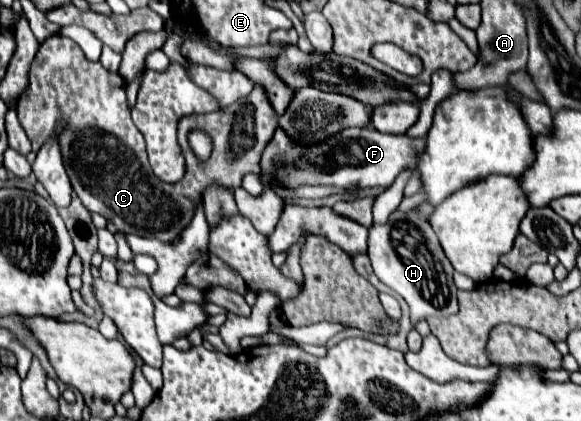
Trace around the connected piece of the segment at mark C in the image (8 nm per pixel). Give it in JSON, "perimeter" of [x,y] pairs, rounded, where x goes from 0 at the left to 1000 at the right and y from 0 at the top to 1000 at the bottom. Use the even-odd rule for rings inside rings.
{"perimeter":[[[107,83],[83,88],[69,102],[52,154],[45,221],[31,235],[28,268],[55,335],[55,359],[65,359],[93,325],[100,287],[114,287],[100,344],[107,344],[120,435],[151,501],[179,511],[213,553],[238,553],[286,577],[299,572],[327,534],[341,468],[361,435],[413,444],[417,416],[448,411],[448,363],[478,302],[478,268],[472,268],[451,202],[441,202],[427,230],[410,235],[389,259],[313,278],[306,287],[306,340],[320,373],[320,416],[306,435],[282,435],[265,420],[255,392],[248,325],[231,306],[210,183],[179,164],[176,150],[148,140],[134,102]],[[334,302],[365,321],[368,359],[358,387],[344,387],[324,344],[320,321]]]}

